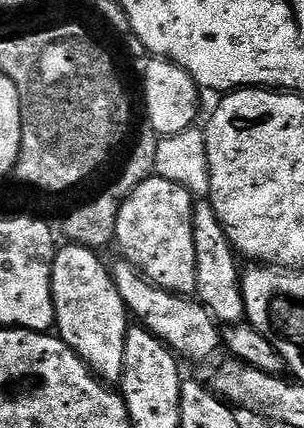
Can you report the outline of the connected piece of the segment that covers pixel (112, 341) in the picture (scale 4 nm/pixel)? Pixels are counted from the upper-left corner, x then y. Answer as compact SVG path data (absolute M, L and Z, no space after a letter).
M75 243L65 246L65 249L64 246L57 248L52 258L52 302L56 308L58 336L101 381L119 382L124 374L124 336L130 328L124 293L116 290L97 250Z

